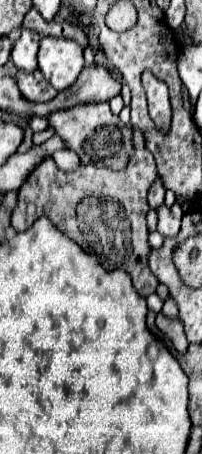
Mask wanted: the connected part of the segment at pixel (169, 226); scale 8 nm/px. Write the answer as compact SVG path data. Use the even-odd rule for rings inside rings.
M175 203L173 207L165 207L161 205L157 209L157 215L159 215L159 223L157 223L157 231L163 235L163 237L173 237L177 231L179 231L179 225L181 225L181 217L183 217L183 209L179 203Z

